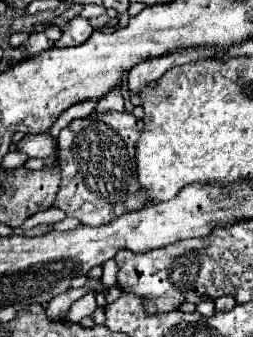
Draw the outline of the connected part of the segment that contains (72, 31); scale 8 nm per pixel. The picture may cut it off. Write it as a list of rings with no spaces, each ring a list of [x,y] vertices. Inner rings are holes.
[[[75,17],[75,19],[69,19],[69,21],[55,19],[55,23],[63,29],[63,37],[55,43],[57,49],[81,45],[81,43],[85,41],[85,33],[93,33],[93,27],[91,27],[89,21],[83,19],[83,17]]]

